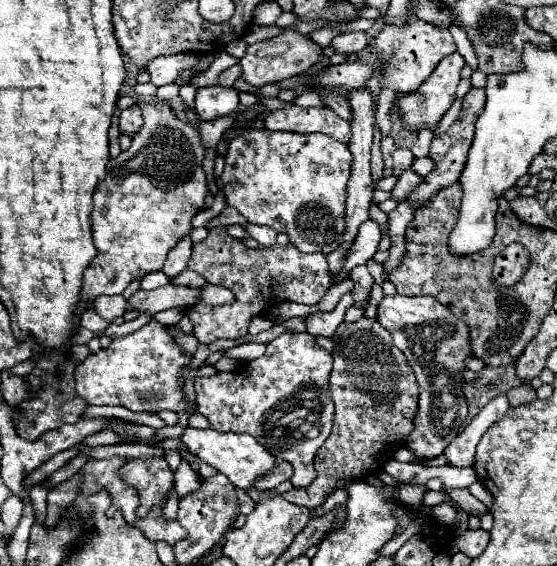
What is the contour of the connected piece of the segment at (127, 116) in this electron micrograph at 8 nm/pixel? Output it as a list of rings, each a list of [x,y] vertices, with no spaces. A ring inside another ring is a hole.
[[[132,105],[128,109],[124,109],[120,113],[120,131],[122,133],[128,133],[128,135],[134,135],[138,133],[142,125],[142,111],[140,111],[140,105]]]

